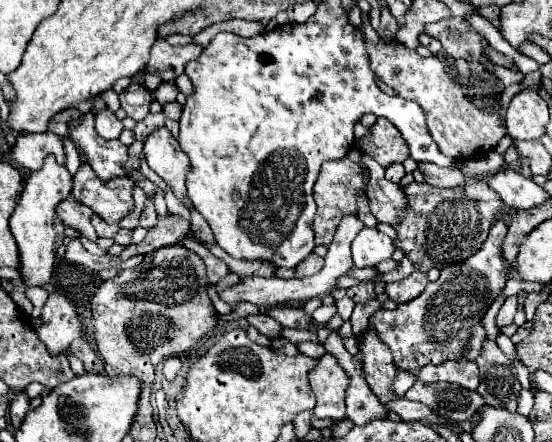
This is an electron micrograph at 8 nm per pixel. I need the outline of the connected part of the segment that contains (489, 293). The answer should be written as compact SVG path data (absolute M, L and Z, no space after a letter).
M498 220L490 228L484 248L480 248L472 258L444 268L440 278L436 282L428 282L426 290L412 302L400 304L396 310L380 308L370 316L368 328L374 330L384 344L388 344L398 370L416 374L426 364L458 362L464 358L464 346L468 346L472 326L482 322L490 304L502 294L514 268L500 252L506 230L506 224Z

